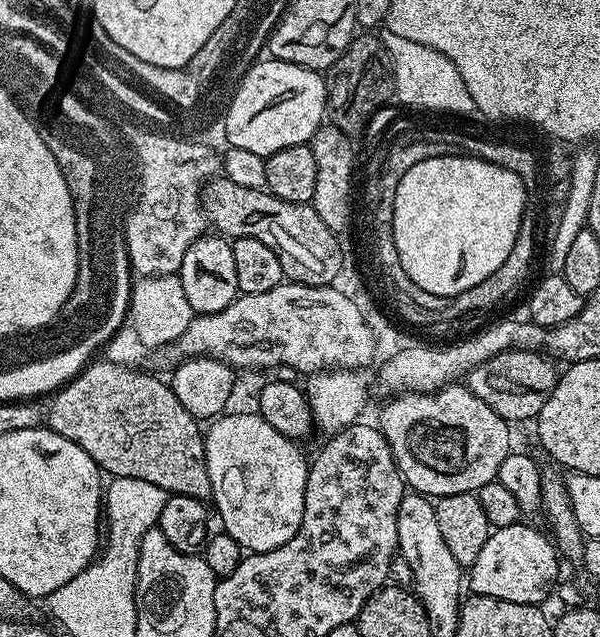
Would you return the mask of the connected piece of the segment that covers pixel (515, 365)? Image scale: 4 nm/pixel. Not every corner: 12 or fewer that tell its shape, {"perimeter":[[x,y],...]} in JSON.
{"perimeter":[[510,348],[465,384],[504,421],[538,418],[559,379],[550,356]]}

